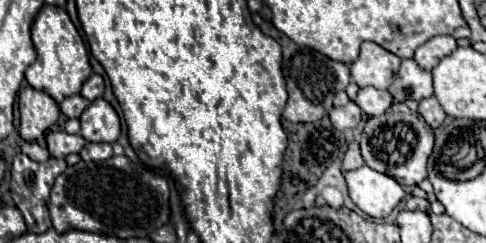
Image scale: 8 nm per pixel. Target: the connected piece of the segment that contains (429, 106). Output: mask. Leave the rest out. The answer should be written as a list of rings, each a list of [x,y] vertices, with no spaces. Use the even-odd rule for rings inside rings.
[[[434,96],[424,98],[424,100],[420,102],[420,106],[418,106],[418,112],[422,114],[422,118],[424,118],[432,128],[442,126],[442,122],[444,122],[444,118],[446,118],[446,112],[442,110],[442,106],[438,104],[438,100],[436,100]]]

